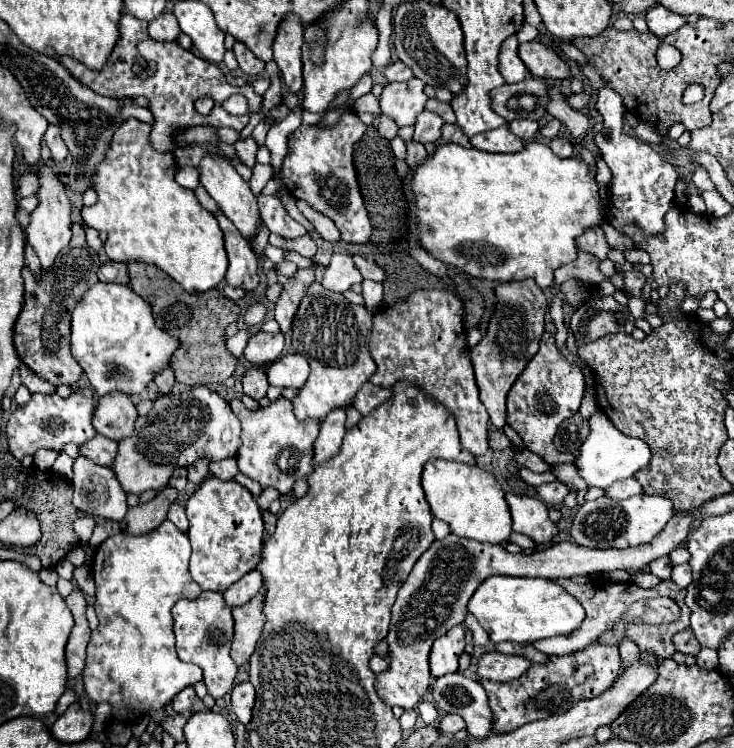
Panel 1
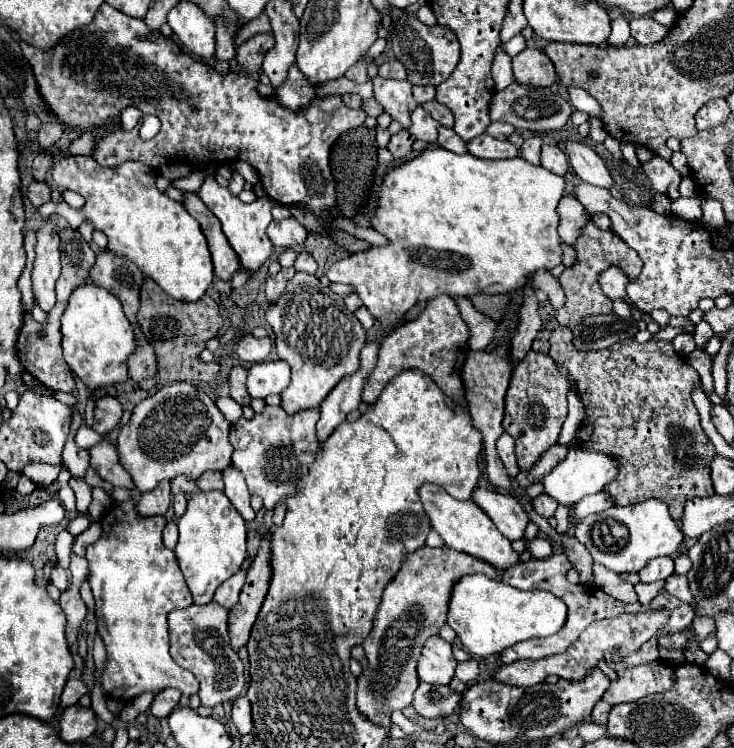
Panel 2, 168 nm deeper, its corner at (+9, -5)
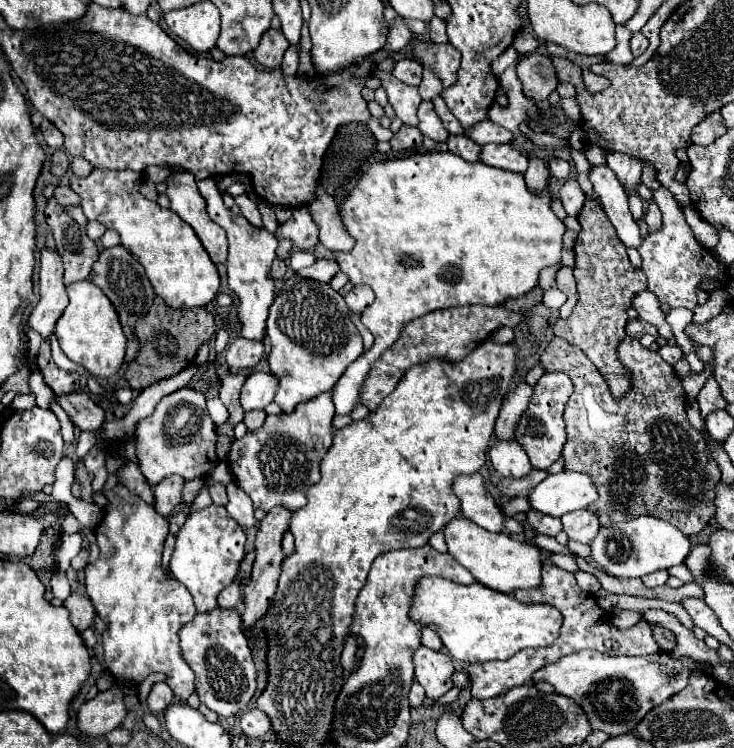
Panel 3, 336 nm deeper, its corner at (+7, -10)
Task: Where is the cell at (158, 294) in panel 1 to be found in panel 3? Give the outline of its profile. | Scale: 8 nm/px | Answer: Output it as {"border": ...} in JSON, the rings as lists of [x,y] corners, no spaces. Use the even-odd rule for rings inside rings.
{"border":[[[156,297],[148,315],[138,319],[136,323],[136,337],[140,341],[140,351],[126,369],[126,381],[130,389],[142,391],[156,381],[168,379],[184,371],[194,361],[198,347],[202,343],[208,343],[210,337],[214,337],[214,333],[216,333],[214,317],[204,307],[172,311],[160,297]]]}

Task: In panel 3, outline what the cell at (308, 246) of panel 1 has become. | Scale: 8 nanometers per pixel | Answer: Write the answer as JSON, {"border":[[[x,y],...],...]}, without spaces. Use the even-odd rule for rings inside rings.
{"border":[[[316,259],[314,265],[310,267],[304,267],[298,271],[298,275],[304,275],[308,279],[314,279],[314,281],[322,281],[322,283],[330,283],[330,279],[338,273],[338,263],[334,263],[332,259]]]}

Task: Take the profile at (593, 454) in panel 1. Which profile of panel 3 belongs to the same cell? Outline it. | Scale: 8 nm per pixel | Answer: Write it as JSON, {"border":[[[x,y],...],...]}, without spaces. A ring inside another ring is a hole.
{"border":[[[574,471],[548,475],[528,495],[530,507],[550,517],[560,517],[564,513],[584,509],[594,499],[598,499],[598,493],[592,479]]]}

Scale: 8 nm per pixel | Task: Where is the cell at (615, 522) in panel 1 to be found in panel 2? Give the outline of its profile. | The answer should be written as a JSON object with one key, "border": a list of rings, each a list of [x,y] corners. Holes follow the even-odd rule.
{"border":[[[656,498],[632,506],[612,506],[600,514],[590,514],[574,528],[574,536],[588,548],[594,562],[604,564],[616,574],[640,572],[646,562],[656,556],[674,556],[684,540],[680,528],[668,514],[668,504]]]}

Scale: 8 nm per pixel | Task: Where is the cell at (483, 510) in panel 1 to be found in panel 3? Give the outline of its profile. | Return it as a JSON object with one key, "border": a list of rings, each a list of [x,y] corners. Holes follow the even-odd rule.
{"border":[[[462,517],[452,519],[446,525],[444,535],[446,535],[446,543],[448,543],[448,553],[462,567],[472,571],[472,575],[478,583],[482,583],[494,591],[514,593],[518,589],[538,587],[538,583],[542,581],[542,577],[540,577],[540,569],[542,569],[540,551],[538,551],[538,547],[534,547],[530,543],[514,541],[508,535],[488,533],[484,529],[478,529],[474,523],[470,523],[468,519],[462,519]]]}

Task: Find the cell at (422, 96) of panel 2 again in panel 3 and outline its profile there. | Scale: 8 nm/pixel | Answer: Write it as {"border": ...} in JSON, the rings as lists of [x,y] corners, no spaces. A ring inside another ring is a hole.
{"border":[[[424,69],[424,75],[422,75],[422,83],[420,83],[420,97],[424,99],[424,101],[432,101],[436,95],[440,95],[442,93],[442,83],[440,83],[440,79],[434,75],[434,71],[430,71],[430,69]]]}

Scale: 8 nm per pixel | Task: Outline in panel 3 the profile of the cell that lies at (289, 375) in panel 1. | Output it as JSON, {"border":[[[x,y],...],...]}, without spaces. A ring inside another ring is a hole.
{"border":[[[262,371],[250,373],[240,395],[242,409],[244,411],[264,409],[268,403],[272,403],[276,387],[278,387],[278,379],[274,375],[262,373]]]}

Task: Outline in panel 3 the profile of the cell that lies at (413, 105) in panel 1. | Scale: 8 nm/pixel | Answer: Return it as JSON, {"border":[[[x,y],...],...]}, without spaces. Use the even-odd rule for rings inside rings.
{"border":[[[376,73],[382,79],[382,87],[386,89],[388,93],[388,101],[392,103],[396,115],[406,123],[406,125],[412,125],[416,127],[418,125],[418,117],[416,117],[416,111],[418,111],[418,105],[420,105],[420,95],[418,95],[418,87],[410,87],[402,81],[398,81],[394,75],[388,75],[388,73]]]}

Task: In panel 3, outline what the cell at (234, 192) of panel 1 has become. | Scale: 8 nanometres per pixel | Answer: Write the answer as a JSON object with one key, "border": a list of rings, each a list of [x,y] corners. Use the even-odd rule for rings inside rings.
{"border":[[[212,177],[200,179],[198,189],[202,197],[206,199],[208,205],[208,215],[212,221],[216,221],[228,235],[228,287],[230,291],[238,297],[238,321],[242,325],[242,337],[254,339],[254,341],[264,341],[266,337],[266,319],[268,319],[268,309],[274,301],[274,279],[270,277],[270,265],[276,257],[276,245],[278,241],[274,239],[272,233],[266,229],[256,229],[252,227],[242,215],[234,215],[228,207],[222,203],[222,193],[216,189],[216,181]]]}

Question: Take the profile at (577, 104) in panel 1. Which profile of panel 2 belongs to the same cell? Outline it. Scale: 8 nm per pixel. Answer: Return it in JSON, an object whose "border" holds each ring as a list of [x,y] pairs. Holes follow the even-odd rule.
{"border":[[[512,84],[494,94],[490,102],[490,120],[494,122],[508,122],[518,130],[532,130],[532,132],[546,132],[546,130],[560,130],[568,122],[572,114],[572,106],[560,94],[552,94],[550,88],[532,88],[522,84]]]}

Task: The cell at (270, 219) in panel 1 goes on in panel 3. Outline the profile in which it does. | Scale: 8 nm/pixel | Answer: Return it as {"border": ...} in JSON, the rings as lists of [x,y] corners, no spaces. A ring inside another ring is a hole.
{"border":[[[298,207],[292,211],[292,219],[284,225],[278,227],[276,237],[282,239],[290,239],[296,243],[296,247],[300,249],[310,249],[316,245],[318,241],[318,225],[314,223],[314,219],[310,219],[310,211],[308,207]]]}

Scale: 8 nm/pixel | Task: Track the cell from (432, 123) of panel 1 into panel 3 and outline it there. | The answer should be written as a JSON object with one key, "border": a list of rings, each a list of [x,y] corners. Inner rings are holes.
{"border":[[[422,101],[422,105],[418,107],[418,119],[420,119],[418,129],[422,131],[422,135],[426,135],[438,143],[448,139],[448,131],[444,129],[442,121],[438,119],[432,101]]]}

